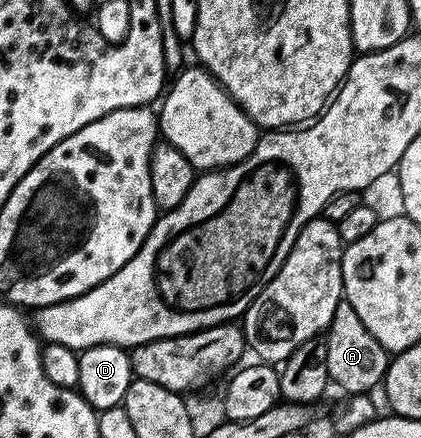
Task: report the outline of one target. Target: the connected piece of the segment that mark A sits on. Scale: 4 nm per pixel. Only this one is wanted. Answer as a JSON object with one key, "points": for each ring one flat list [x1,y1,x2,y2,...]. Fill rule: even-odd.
{"points":[[346,299,337,303,337,311,333,311,333,319,325,330,325,340,332,386,340,385,347,395,370,394,373,389,380,388,383,378,387,375,389,354,381,347,381,343,377,343,377,339,373,339,373,335,369,335,369,327,361,323,357,311,353,311]]}

